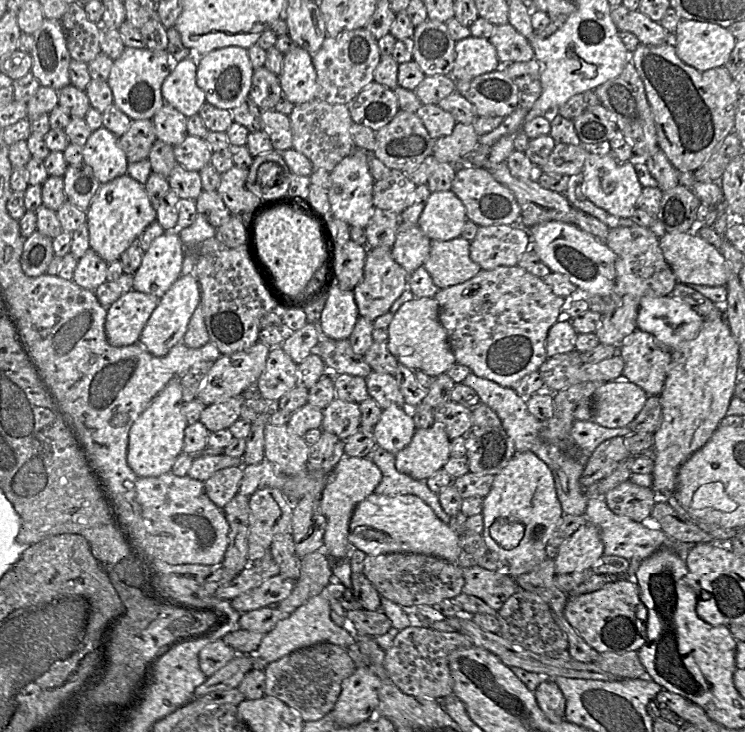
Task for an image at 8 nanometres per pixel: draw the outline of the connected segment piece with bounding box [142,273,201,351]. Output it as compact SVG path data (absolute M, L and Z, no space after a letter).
M182 273L163 295L160 305L150 317L147 330L142 337L152 351L165 351L175 347L185 336L191 321L201 306L201 285L193 273Z

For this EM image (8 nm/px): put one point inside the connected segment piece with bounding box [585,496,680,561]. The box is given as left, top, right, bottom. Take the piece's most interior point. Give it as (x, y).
(621, 536)

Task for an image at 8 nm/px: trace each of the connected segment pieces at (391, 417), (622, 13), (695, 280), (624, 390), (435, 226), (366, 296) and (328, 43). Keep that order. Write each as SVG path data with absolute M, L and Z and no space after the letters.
M396 404L382 410L381 417L373 428L377 446L394 455L410 443L415 431L411 409Z
M623 5L613 7L611 18L620 32L634 34L641 44L660 46L671 40L671 34L659 22L651 20L638 10L631 11Z
M694 229L687 232L667 232L659 239L659 245L679 283L726 286L728 274L723 254L713 244L697 234Z
M623 378L603 383L592 396L592 420L606 428L627 427L647 398L641 387Z
M451 191L432 192L419 217L418 226L431 241L448 241L460 237L466 211Z
M367 248L364 274L353 290L359 316L374 322L386 314L394 301L408 288L408 277L409 274L393 259L391 248Z
M366 28L328 36L313 59L318 78L318 98L330 104L347 105L373 82L381 59L377 41Z

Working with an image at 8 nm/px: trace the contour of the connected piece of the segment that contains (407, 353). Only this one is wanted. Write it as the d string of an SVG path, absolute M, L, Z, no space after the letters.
M414 298L403 303L389 325L388 333L388 350L400 364L411 370L437 377L456 363L446 330L439 321L439 306L435 298Z

